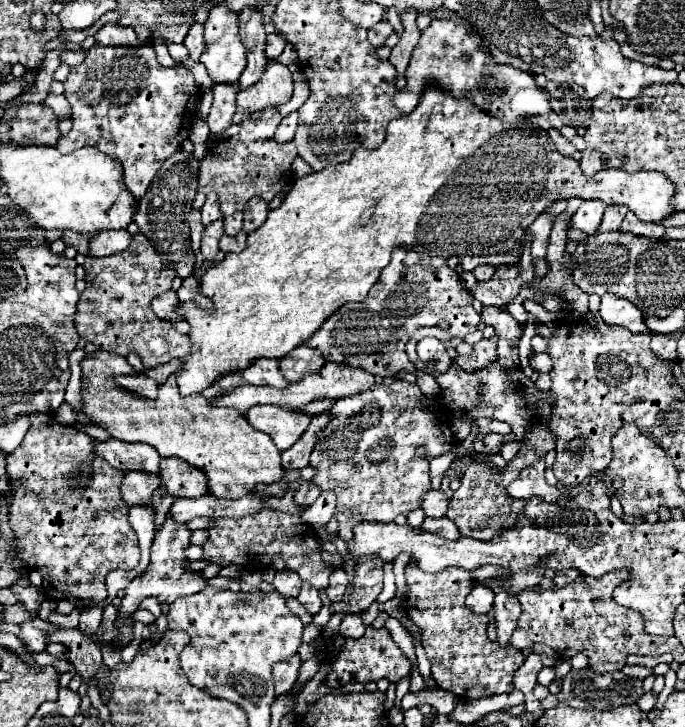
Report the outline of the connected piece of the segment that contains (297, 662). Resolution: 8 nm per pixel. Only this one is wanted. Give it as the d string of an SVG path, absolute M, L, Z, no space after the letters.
M292 655L284 661L278 661L272 667L272 675L274 675L274 683L276 683L276 697L286 695L290 691L290 687L296 683L298 679L298 671L302 667L302 659L300 655Z

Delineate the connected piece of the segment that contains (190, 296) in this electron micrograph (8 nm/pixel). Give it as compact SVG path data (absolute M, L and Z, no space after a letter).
M190 275L190 277L184 279L182 287L178 289L178 299L180 301L192 301L192 303L196 303L200 307L212 307L212 303L208 303L204 299L204 295L200 295L200 291L198 291L198 277L196 275Z

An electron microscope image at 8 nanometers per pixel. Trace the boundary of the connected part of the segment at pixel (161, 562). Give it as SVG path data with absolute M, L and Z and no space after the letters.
M166 519L164 527L160 531L156 531L154 543L152 543L152 557L150 557L150 565L146 569L146 575L136 577L128 587L126 587L126 595L118 607L118 619L116 619L116 629L118 629L118 637L110 643L116 649L126 647L132 641L132 615L134 611L138 611L142 599L146 597L158 597L158 601L166 601L172 603L174 599L198 593L206 587L206 581L202 579L200 573L192 573L188 569L184 569L186 563L186 547L190 545L190 535L192 531L186 525L180 523L172 523L172 519Z

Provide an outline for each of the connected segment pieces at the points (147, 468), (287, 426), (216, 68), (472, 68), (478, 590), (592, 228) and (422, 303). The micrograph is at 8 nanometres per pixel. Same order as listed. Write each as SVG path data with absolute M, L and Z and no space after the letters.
M116 439L96 441L90 462L95 454L106 459L116 469L144 471L144 473L158 473L158 463L162 459L154 447L140 445L140 443L124 443L124 441L116 441Z
M256 405L248 411L246 419L258 431L268 433L280 451L286 451L302 437L302 433L310 425L312 415L300 411L288 411L284 407Z
M224 3L214 7L210 11L210 17L206 21L206 31L204 31L204 53L200 55L200 63L208 69L208 75L212 77L212 83L238 83L244 67L246 67L246 49L240 43L238 35L238 15L232 15Z
M432 19L432 23L422 31L406 69L406 81L406 87L400 89L392 99L392 103L404 115L414 111L414 107L420 103L422 91L432 83L454 97L470 97L476 107L482 107L482 111L510 123L520 117L546 115L552 111L550 95L536 85L532 75L526 71L516 71L508 65L498 65L492 55L476 43L464 25L450 19Z
M476 585L472 589L472 593L466 597L466 607L474 613L490 613L492 609L492 589L490 587L482 587L482 585Z
M582 201L580 209L572 215L570 227L584 231L586 235L594 235L600 227L602 215L604 215L604 203L600 201Z
M396 249L392 251L392 261L382 269L378 283L372 287L368 297L362 303L346 303L336 311L336 315L330 315L326 323L312 335L312 339L306 343L312 349L324 351L324 357L328 361L352 365L358 369L364 369L372 375L380 377L392 377L398 371L416 373L414 363L408 359L404 345L414 335L414 331L422 325L438 325L440 321L446 321L450 325L448 335L464 338L468 333L474 333L480 323L480 315L472 307L472 295L466 291L466 287L460 281L460 275L448 267L444 257L430 257L426 253L416 253L412 249Z

